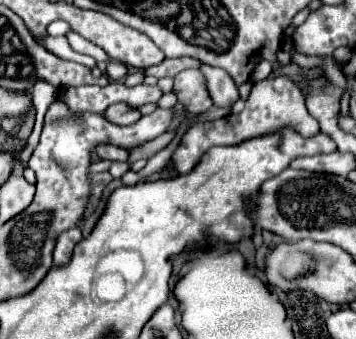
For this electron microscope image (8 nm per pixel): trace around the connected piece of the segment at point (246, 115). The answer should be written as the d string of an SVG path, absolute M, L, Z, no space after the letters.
M279 76L273 80L255 82L251 96L247 98L241 114L229 114L229 116L223 116L221 120L205 120L191 126L171 158L179 174L189 174L191 168L195 168L197 162L203 158L203 154L213 146L237 146L249 138L267 136L283 128L293 128L301 136L309 138L309 136L315 136L315 132L319 130L319 124L313 116L309 116L305 108L303 92L289 78Z

